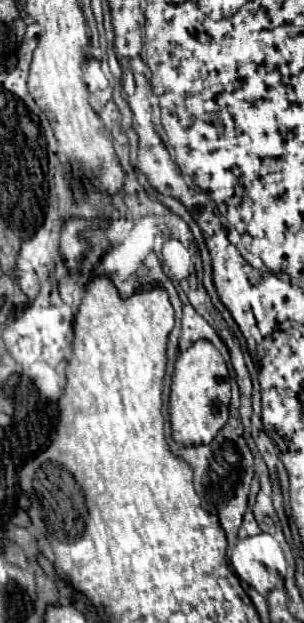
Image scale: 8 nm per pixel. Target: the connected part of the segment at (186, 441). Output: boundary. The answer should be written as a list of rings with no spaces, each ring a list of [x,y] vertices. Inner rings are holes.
[[[195,342],[177,356],[169,394],[171,436],[183,446],[209,444],[229,418],[229,372],[223,356],[211,342]]]

